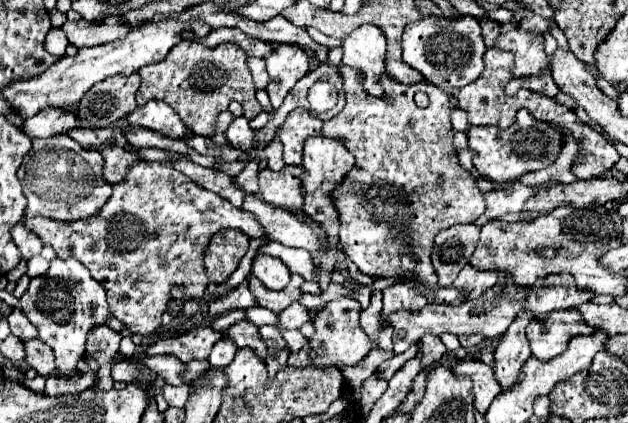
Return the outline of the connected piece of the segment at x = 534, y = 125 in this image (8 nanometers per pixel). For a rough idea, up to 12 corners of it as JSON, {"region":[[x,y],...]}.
{"region":[[526,110],[506,130],[470,126],[474,168],[492,182],[542,170],[560,134]]}

